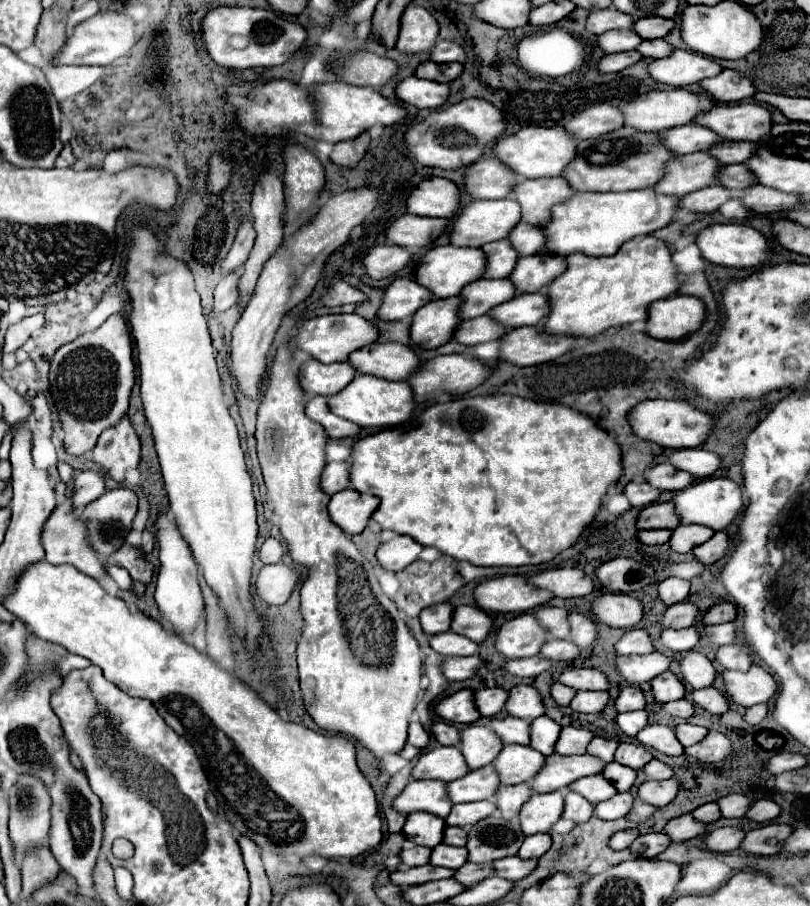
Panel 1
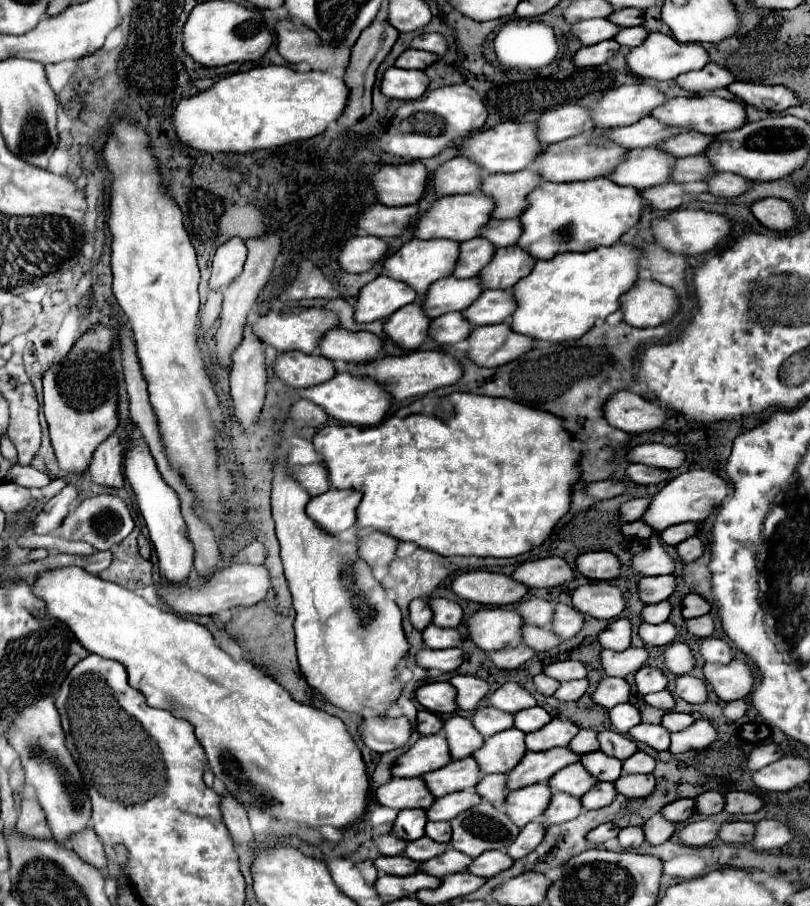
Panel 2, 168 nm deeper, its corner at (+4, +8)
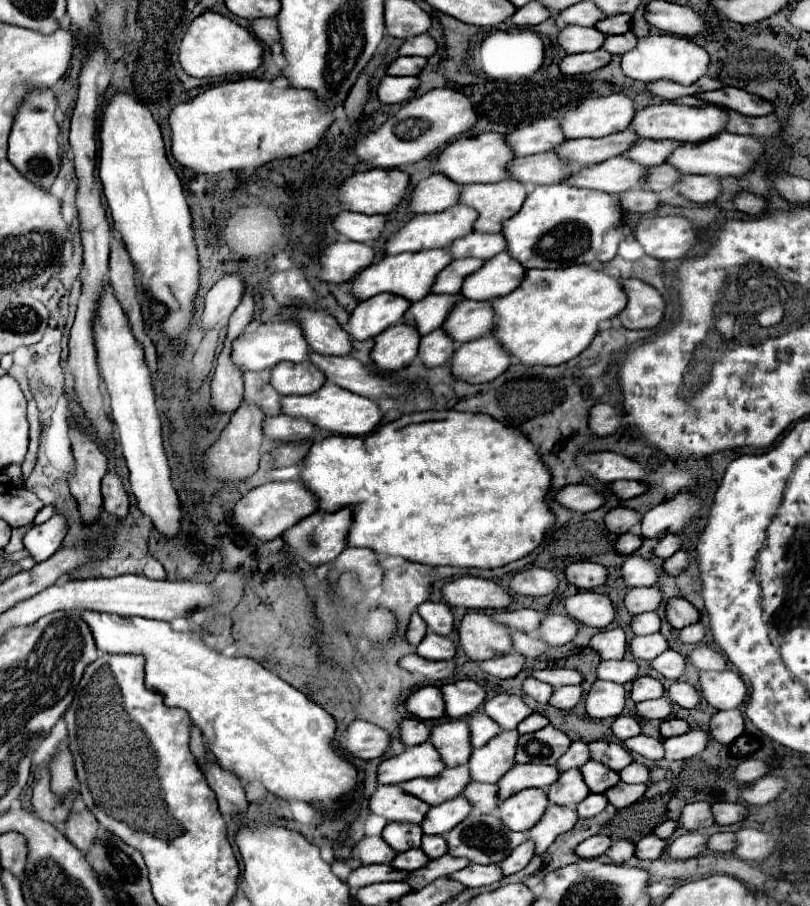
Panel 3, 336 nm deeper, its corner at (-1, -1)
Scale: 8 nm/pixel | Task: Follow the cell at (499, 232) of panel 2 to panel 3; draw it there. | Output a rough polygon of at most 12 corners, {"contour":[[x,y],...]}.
{"contour":[[472,232],[454,240],[452,258],[490,260],[504,252],[502,234]]}

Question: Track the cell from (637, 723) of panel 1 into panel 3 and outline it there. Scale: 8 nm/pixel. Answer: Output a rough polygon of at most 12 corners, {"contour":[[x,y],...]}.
{"contour":[[618,716],[612,722],[616,738],[640,734],[640,726],[632,716]]}

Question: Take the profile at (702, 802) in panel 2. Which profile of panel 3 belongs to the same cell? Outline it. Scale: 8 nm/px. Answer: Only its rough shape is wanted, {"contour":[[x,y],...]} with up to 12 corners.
{"contour":[[708,802],[684,806],[678,824],[698,830],[714,824]]}

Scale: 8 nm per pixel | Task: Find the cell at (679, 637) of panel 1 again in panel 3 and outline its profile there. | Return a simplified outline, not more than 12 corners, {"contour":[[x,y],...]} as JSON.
{"contour":[[660,632],[636,636],[630,652],[636,660],[654,660],[668,642]]}

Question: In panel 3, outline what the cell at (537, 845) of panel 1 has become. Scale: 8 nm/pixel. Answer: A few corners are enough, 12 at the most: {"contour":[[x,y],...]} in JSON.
{"contour":[[522,842],[504,862],[502,874],[520,872],[534,856],[532,842]]}

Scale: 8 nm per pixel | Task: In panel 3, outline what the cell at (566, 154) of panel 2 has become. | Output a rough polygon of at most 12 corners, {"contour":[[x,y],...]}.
{"contour":[[552,152],[508,162],[508,178],[558,184],[574,166]]}

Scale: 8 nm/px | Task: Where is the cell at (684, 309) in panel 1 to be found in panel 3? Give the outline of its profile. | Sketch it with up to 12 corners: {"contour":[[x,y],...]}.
{"contour":[[622,278],[628,296],[618,314],[624,328],[654,328],[664,298],[650,284]]}

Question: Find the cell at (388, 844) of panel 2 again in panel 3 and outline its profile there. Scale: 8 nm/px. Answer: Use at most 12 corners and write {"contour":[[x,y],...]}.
{"contour":[[364,836],[354,846],[362,864],[390,864],[396,852],[382,836]]}

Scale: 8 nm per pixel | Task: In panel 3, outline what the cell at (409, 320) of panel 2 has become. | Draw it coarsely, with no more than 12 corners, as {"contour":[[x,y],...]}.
{"contour":[[394,324],[374,338],[370,358],[384,374],[416,358],[420,336]]}

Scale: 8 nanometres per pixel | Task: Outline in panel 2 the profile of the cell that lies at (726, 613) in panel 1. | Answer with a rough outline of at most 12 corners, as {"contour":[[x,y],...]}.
{"contour":[[689,593],[683,599],[685,619],[711,611],[711,603],[701,595]]}

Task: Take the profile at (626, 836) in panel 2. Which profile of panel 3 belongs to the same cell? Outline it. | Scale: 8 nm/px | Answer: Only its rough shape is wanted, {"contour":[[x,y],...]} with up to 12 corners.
{"contour":[[618,840],[608,848],[614,864],[634,856],[634,844]]}

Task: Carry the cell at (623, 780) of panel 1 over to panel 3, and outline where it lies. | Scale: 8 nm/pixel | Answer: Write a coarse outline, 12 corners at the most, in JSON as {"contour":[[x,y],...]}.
{"contour":[[600,762],[578,768],[590,792],[606,792],[620,776]]}

